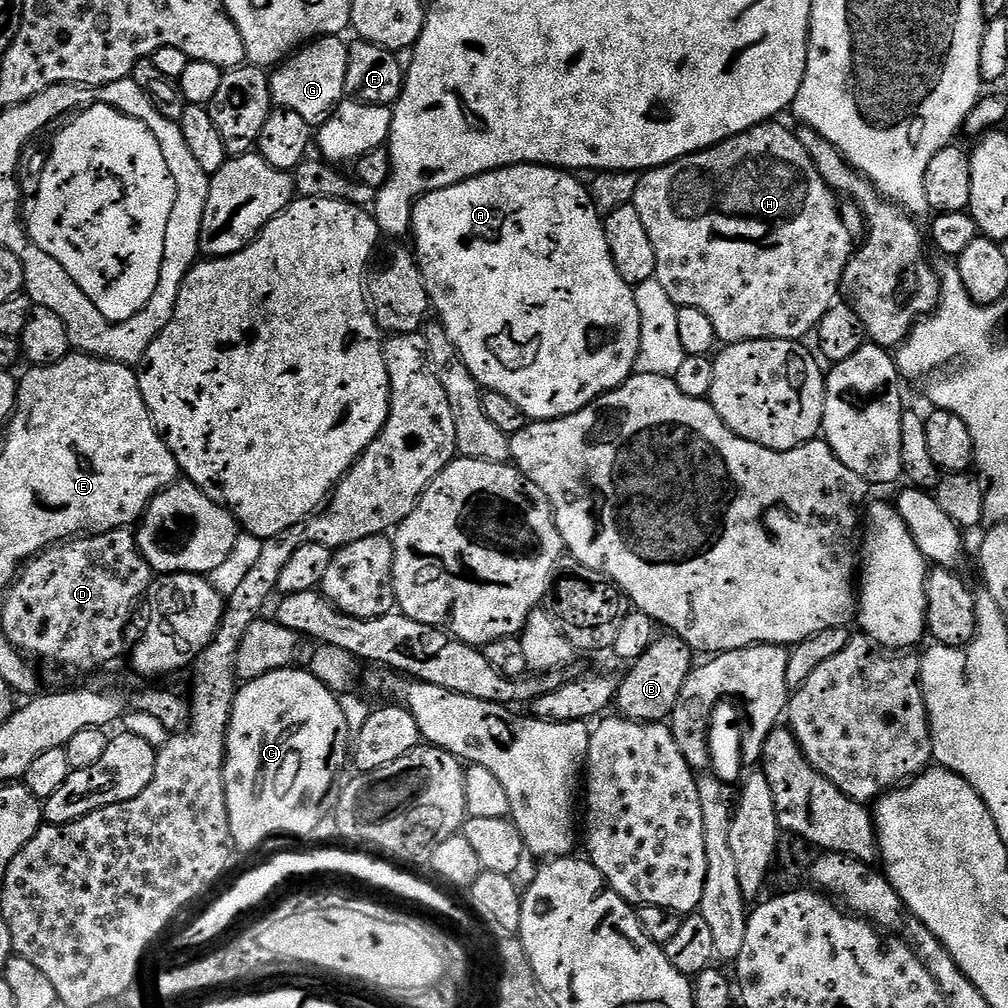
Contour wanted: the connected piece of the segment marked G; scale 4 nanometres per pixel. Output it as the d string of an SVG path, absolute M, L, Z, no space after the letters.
M321 36L319 40L314 40L310 44L305 44L303 48L292 53L283 64L279 65L269 75L270 94L272 103L276 108L294 110L294 114L308 123L309 128L316 130L321 124L327 122L331 115L338 110L338 106L346 97L346 66L348 65L348 44L340 36Z

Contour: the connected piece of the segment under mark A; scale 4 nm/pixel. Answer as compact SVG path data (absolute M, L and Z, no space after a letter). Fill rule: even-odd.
M515 164L483 172L442 190L425 192L412 206L410 236L416 239L414 255L426 282L435 315L443 324L446 334L450 334L450 342L454 342L462 362L466 362L470 374L474 374L481 389L506 394L506 398L510 398L510 402L514 402L514 406L518 406L518 410L522 410L529 421L557 420L582 410L633 375L636 360L642 355L638 302L634 302L633 285L626 283L622 274L618 274L610 246L606 246L604 221L587 187L583 183L580 185L572 176L575 175L571 171L549 168L547 164Z

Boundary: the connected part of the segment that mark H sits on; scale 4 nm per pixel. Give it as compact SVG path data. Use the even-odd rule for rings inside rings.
M769 122L767 124L759 124L750 130L746 130L737 136L731 136L728 140L724 140L721 144L715 144L712 148L707 148L701 152L695 152L689 156L678 158L674 162L664 164L661 168L649 168L640 176L638 182L638 190L634 190L634 198L631 204L638 210L638 215L642 217L642 223L646 225L646 234L650 234L650 243L654 245L654 258L656 259L656 275L654 277L658 282L662 282L666 294L670 294L670 298L674 298L677 308L693 308L694 310L702 310L702 314L706 314L706 318L710 318L710 322L714 326L714 334L717 341L721 345L727 346L737 344L738 342L750 342L751 340L794 340L803 341L804 335L815 333L816 327L820 325L820 319L837 303L838 297L841 295L840 283L842 282L842 274L846 270L846 266L851 262L854 255L854 247L852 248L852 234L848 230L847 224L840 217L840 212L836 209L837 193L831 192L826 186L826 182L822 182L822 174L818 174L818 170L814 170L814 162L810 162L810 154L806 154L806 146L802 146L802 142L798 142L795 131L790 127L783 128L780 122Z

